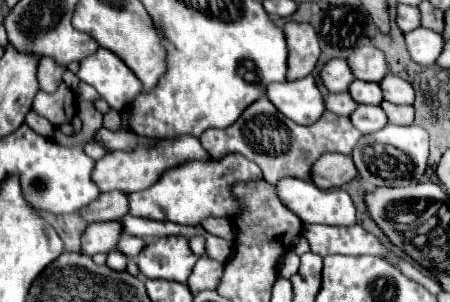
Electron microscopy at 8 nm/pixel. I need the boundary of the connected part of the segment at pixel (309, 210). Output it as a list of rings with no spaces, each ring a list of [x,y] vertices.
[[[284,177],[284,179],[280,179],[280,181],[276,183],[276,193],[278,193],[280,201],[302,219],[302,223],[320,223],[320,225],[343,227],[357,223],[354,201],[352,201],[352,197],[350,197],[346,191],[342,191],[342,189],[322,191],[322,189],[314,187],[310,181]]]

